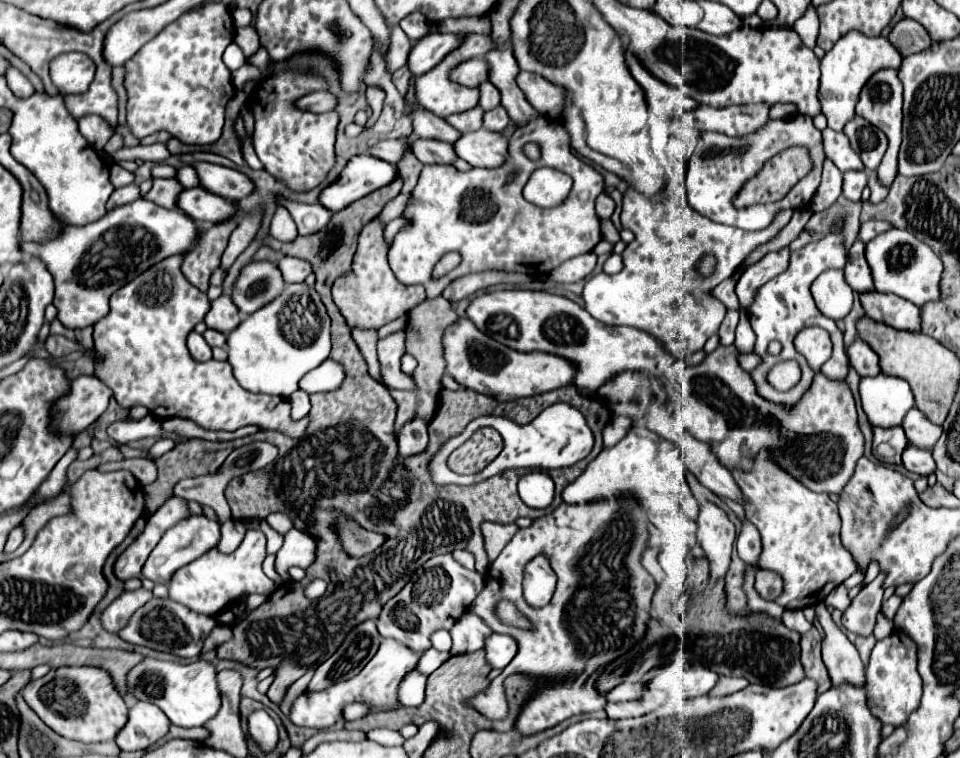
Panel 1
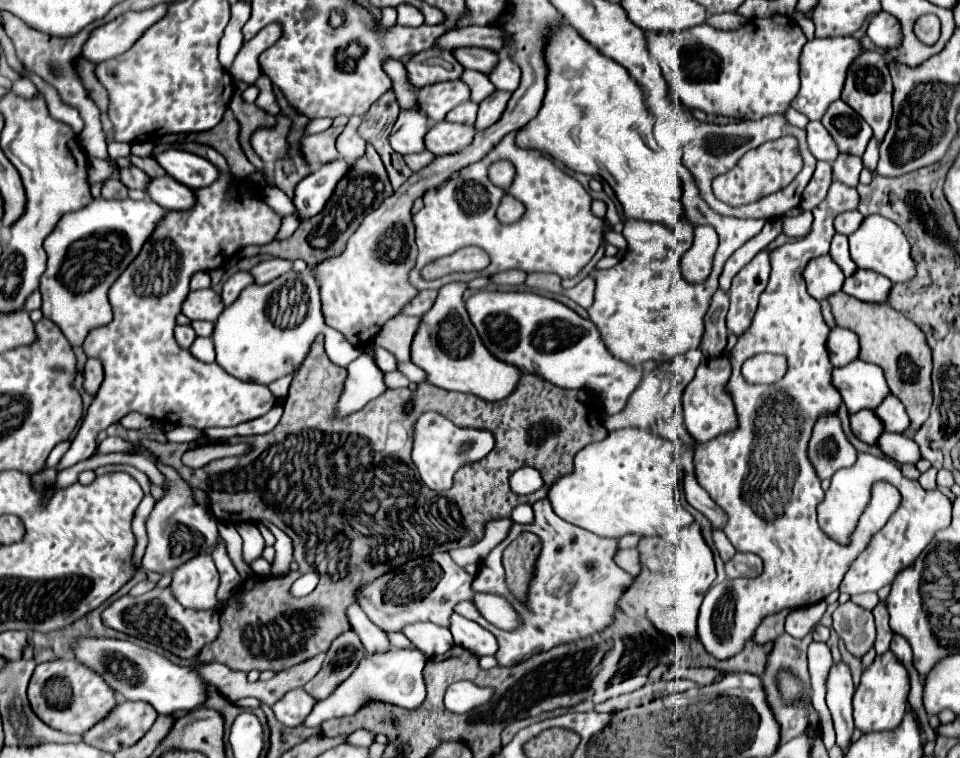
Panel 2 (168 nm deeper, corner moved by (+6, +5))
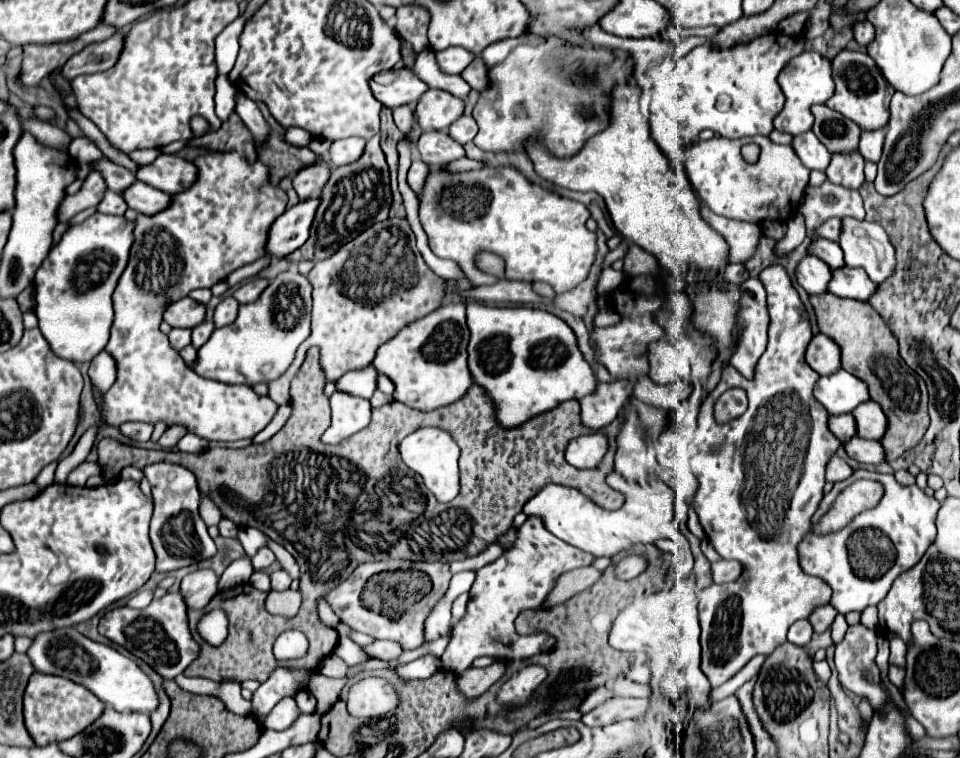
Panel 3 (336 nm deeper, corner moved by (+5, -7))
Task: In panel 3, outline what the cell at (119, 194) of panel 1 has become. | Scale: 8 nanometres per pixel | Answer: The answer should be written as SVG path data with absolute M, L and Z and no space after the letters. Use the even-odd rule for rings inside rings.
M105 191L101 203L97 205L97 211L105 213L105 215L123 215L127 211L127 205L119 193Z

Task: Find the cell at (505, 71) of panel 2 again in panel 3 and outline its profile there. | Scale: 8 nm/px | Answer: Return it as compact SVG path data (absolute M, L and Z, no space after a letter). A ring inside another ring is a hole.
M475 57L475 59L471 61L471 65L469 65L467 69L463 69L461 77L471 85L471 89L475 89L475 91L479 91L479 93L481 93L481 91L485 91L485 89L487 89L487 85L489 85L487 67L483 65L481 57Z

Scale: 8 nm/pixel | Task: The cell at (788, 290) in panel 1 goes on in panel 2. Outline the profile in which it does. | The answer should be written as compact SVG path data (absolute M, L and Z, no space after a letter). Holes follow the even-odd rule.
M834 181L834 183L832 183L832 189L828 191L828 197L826 197L816 209L812 209L812 213L814 213L814 223L812 223L810 233L808 233L806 237L798 239L798 241L786 243L786 245L782 245L782 247L770 251L772 273L770 273L768 287L766 287L764 293L760 295L760 305L758 305L758 309L756 309L756 313L754 313L752 325L738 337L738 343L736 343L736 347L732 349L732 359L730 359L730 361L732 361L732 377L730 377L730 381L728 381L728 389L730 389L730 393L732 393L734 399L736 399L736 413L740 413L740 429L736 429L736 433L728 433L728 435L724 435L724 437L716 437L716 439L712 439L712 441L708 441L708 443L700 443L700 445L696 447L696 453L694 453L694 461L696 461L696 467L694 467L694 469L696 469L696 479L698 479L698 483L700 483L700 485L708 491L708 495L710 495L710 497L712 497L712 499L714 499L714 501L728 513L728 525L724 527L724 533L728 535L730 543L736 547L736 551L740 551L740 553L754 553L754 555L758 555L758 557L764 561L764 573L762 573L760 577L756 577L756 579L726 579L724 583L714 585L714 587L706 593L706 597L704 597L704 603L702 603L702 607L700 607L700 615L698 615L698 637L700 637L700 641L704 643L704 647L708 649L708 653L714 655L716 659L728 659L728 657L736 655L736 653L744 647L744 641L748 641L748 639L754 635L756 627L760 625L760 621L762 621L766 615L778 613L778 611L782 611L782 609L786 609L786 607L808 607L808 605L814 605L814 603L818 603L818 601L822 601L826 595L830 595L832 591L836 591L836 589L840 587L840 583L842 583L846 571L850 569L850 565L852 565L852 563L856 561L856 557L868 547L870 537L872 537L874 533L878 533L878 531L886 525L886 521L892 517L892 513L900 507L900 491L898 491L896 487L888 485L886 481L876 483L874 489L872 489L872 499L870 499L870 503L868 503L868 507L866 507L866 513L860 517L860 525L858 525L856 533L852 535L852 545L848 545L848 547L836 545L836 543L830 541L830 539L826 537L826 533L818 527L818 521L816 521L816 505L824 499L824 491L820 489L820 479L816 477L816 473L814 473L814 475L808 475L808 473L812 473L812 465L808 465L808 457L804 457L804 453L806 453L806 445L808 445L808 437L810 437L810 433L812 433L812 425L814 425L816 417L818 417L820 413L824 413L824 411L838 411L838 407L840 407L840 403L842 403L842 397L840 397L838 389L836 389L834 383L832 383L832 371L834 371L834 367L832 367L832 363L830 363L828 349L826 349L826 339L828 339L828 335L830 335L830 327L828 327L828 325L824 323L824 319L822 319L820 303L818 303L814 297L808 295L802 273L804 273L804 269L806 269L806 265L808 265L810 259L820 257L820 255L828 255L830 241L832 241L832 237L834 237L834 233L836 233L836 229L834 229L834 219L836 219L840 213L844 213L844 211L854 211L856 207L858 207L858 193L856 193L856 189L854 189L854 187L846 187L846 185L840 183L840 181ZM758 353L780 353L780 355L784 355L784 357L788 359L788 373L786 373L786 377L784 377L782 381L774 383L774 385L750 385L750 383L746 383L744 377L742 377L742 373L740 373L740 367L742 367L742 363L744 363L746 359L750 359L750 357L754 357L754 355L758 355ZM806 477L808 477L808 481L806 481L806 483L808 483L808 489L794 489L796 481L798 481L798 479L806 479Z

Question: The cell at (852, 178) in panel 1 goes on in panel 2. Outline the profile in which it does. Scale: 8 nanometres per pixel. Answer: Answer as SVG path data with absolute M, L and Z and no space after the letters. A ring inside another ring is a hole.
M840 153L840 157L832 163L834 179L844 183L844 185L848 185L848 187L856 187L858 185L858 177L860 177L862 169L864 169L862 159L846 155L846 153Z

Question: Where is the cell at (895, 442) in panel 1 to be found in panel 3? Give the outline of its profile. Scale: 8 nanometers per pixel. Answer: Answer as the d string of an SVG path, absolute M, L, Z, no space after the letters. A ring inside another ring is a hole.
M849 413L829 415L827 425L829 425L829 431L831 431L841 443L849 441L849 437L855 437L855 433L853 433L853 415L849 415Z

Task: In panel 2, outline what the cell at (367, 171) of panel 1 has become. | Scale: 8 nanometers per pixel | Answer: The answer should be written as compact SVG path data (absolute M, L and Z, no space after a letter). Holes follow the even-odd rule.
M336 159L314 173L310 173L306 179L302 179L296 187L294 205L300 215L300 219L314 217L324 209L328 199L332 197L332 191L336 189L338 181L346 177L346 173L352 169L352 165L346 159Z

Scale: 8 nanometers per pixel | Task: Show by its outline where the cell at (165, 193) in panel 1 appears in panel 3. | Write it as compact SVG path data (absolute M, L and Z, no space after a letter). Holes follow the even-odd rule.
M107 157L95 161L93 169L101 173L101 177L105 179L107 189L113 189L115 193L121 193L123 189L127 189L129 185L133 185L137 181L135 175L127 167L121 167L121 165L109 161Z

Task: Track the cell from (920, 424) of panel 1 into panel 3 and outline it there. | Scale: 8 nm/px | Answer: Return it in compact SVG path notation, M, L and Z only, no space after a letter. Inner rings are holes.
M865 401L857 405L851 415L855 417L859 437L879 441L881 433L885 433L885 413L881 413L881 407L875 401Z

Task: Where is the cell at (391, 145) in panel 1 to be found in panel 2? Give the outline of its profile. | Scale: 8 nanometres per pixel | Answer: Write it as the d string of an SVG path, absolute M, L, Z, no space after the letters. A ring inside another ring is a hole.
M350 117L344 133L336 141L336 147L338 147L338 153L350 163L354 159L360 159L366 153L366 141L356 133L356 117Z

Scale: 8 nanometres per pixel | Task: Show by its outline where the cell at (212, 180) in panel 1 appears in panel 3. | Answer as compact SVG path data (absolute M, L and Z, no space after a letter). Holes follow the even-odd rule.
M161 153L151 165L141 165L135 177L163 193L181 193L195 181L195 165L177 155Z

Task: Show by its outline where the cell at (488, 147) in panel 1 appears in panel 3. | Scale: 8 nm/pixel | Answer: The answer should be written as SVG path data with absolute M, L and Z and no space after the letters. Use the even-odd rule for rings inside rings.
M445 131L421 133L421 137L417 141L417 151L419 151L419 157L423 159L423 163L427 163L429 167L449 165L451 161L465 157L463 147L457 145L457 141L453 141L449 137L449 133L445 133Z

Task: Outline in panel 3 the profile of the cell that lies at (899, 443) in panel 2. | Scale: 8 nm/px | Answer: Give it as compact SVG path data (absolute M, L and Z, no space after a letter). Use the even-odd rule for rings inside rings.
M853 437L847 443L843 443L845 453L859 461L859 463L883 463L885 461L885 451L881 449L879 441L869 441L869 439L861 439L861 437Z

